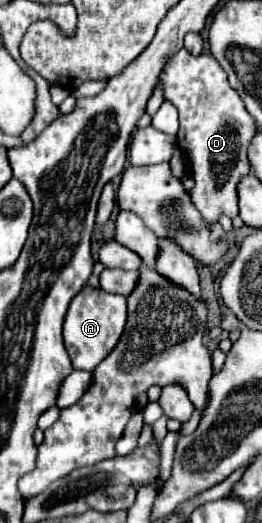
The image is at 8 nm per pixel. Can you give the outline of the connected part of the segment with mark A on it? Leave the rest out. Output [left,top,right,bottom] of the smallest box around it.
[64,286,126,372]

